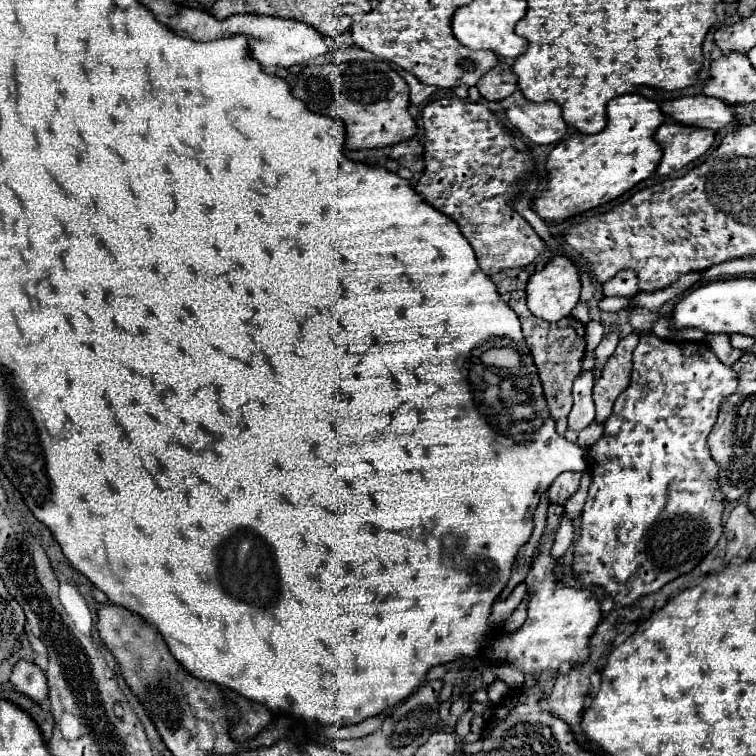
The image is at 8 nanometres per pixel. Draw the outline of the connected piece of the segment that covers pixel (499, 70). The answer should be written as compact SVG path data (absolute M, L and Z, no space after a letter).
M500 62L488 74L484 74L484 78L480 78L476 88L480 90L484 100L498 102L498 100L510 96L518 88L518 82L516 82L516 76L512 74L510 66Z

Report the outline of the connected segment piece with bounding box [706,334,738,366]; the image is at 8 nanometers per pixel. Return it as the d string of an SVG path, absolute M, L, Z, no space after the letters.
M706 334L706 342L708 342L708 346L712 348L712 352L714 352L726 366L732 366L732 364L734 364L734 352L738 352L738 350L730 346L728 334Z

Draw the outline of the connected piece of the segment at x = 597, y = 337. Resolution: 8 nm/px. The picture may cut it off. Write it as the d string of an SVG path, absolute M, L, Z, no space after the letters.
M590 320L590 322L586 324L586 342L588 342L588 344L586 344L586 350L592 352L592 350L600 344L602 336L604 336L604 326L602 326L600 322Z

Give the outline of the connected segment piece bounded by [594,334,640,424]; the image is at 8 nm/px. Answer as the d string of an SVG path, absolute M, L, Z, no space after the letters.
M630 334L618 342L616 352L608 358L602 368L600 378L594 386L594 402L596 402L596 422L604 424L606 418L612 414L614 400L620 396L622 390L630 384L632 372L632 352L638 344L638 334Z

